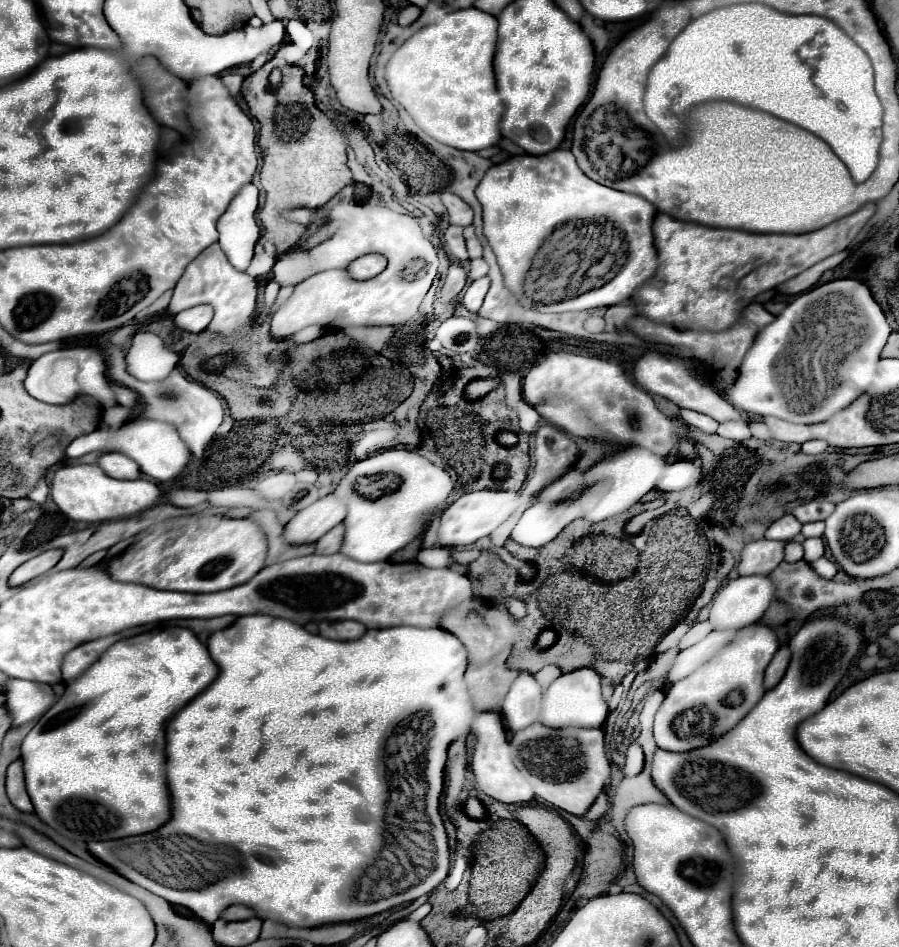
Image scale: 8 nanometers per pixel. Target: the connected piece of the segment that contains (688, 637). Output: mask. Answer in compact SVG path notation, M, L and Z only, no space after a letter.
M697 622L697 624L693 624L691 630L681 638L681 642L679 642L679 650L685 650L685 648L697 644L697 642L703 640L711 630L713 630L713 626L709 626L709 622Z

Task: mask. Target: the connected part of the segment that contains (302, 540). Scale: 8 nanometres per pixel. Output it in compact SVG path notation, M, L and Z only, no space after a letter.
M327 494L325 498L297 512L285 524L285 542L287 544L315 544L331 528L341 524L343 518L345 518L345 504L333 494Z

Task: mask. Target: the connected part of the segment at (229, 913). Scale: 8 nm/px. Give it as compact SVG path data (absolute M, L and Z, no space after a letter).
M229 906L225 912L221 912L221 920L249 920L253 918L253 910L251 908L245 908L245 906Z

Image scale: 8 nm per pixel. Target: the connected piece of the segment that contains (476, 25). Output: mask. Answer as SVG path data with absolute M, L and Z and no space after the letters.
M477 8L455 10L447 14L441 22L417 30L391 56L385 68L385 80L389 84L393 100L407 110L407 114L425 134L429 134L433 140L445 146L471 152L495 146L501 140L497 124L503 112L503 104L495 88L495 74L491 66L495 42L497 42L497 18Z

